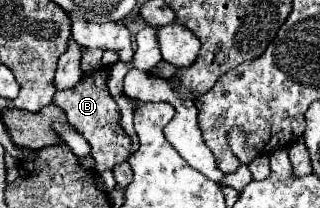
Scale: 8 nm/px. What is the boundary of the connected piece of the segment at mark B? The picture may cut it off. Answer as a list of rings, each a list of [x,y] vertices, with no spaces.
[[[98,70],[98,72],[86,74],[74,90],[56,92],[54,96],[54,104],[66,112],[68,122],[90,144],[92,148],[90,156],[96,160],[98,172],[112,170],[112,166],[128,160],[128,150],[130,150],[130,138],[120,128],[120,110],[118,110],[118,104],[112,100],[106,82],[108,82],[108,70]]]

